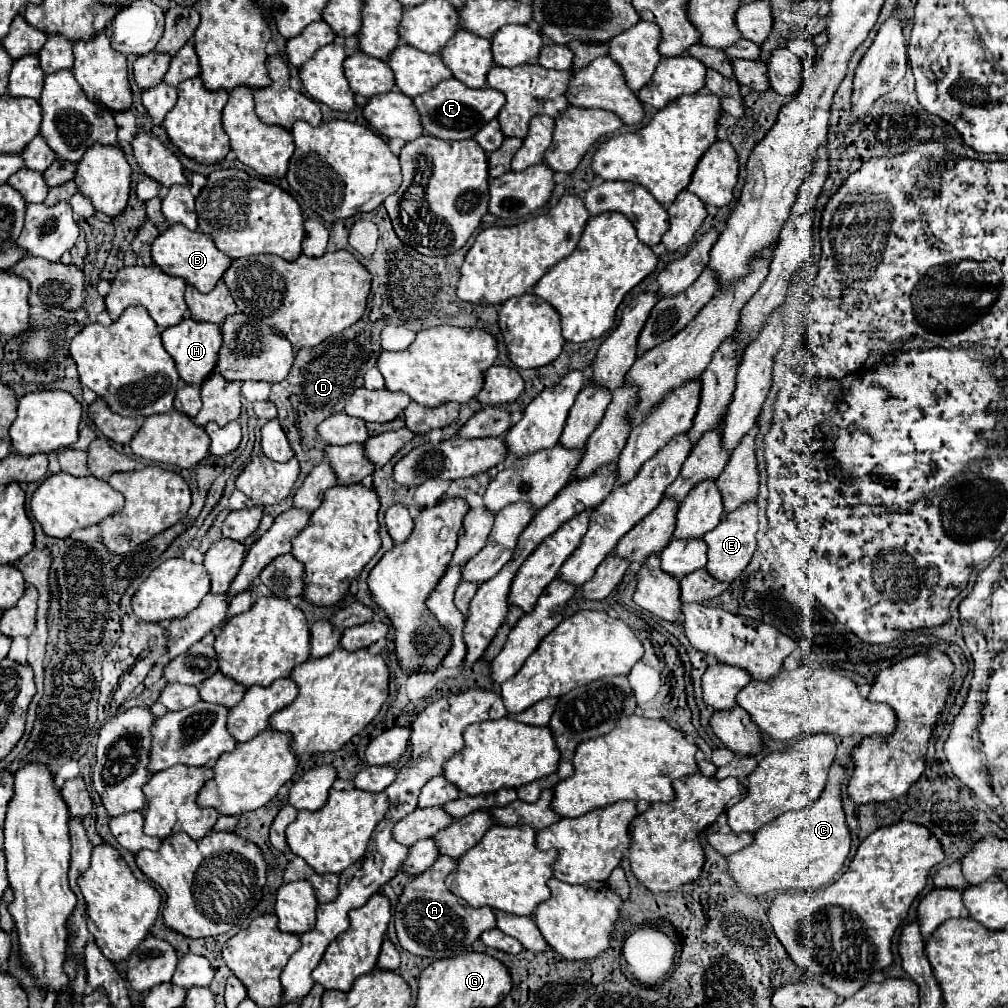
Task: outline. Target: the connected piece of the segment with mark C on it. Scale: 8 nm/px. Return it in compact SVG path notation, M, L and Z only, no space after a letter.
M833 765L827 789L815 805L779 815L755 833L753 845L727 857L729 873L743 893L759 895L785 889L821 889L833 879L833 875L843 867L851 847L841 803L841 785L845 775L845 767Z

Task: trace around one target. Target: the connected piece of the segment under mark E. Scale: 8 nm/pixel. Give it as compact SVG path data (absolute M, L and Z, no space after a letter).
M757 503L751 505L741 505L739 509L735 509L735 513L725 515L723 521L717 525L717 529L713 529L711 533L707 533L707 537L703 537L709 551L709 561L707 561L707 573L723 583L731 583L733 579L739 577L739 573L743 573L743 569L749 565L755 549L757 549Z

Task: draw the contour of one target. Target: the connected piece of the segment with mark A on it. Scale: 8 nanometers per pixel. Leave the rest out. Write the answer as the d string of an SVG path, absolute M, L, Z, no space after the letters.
M441 855L435 865L423 875L417 875L405 885L397 905L395 905L395 929L403 949L413 955L423 955L431 959L445 959L453 955L463 955L475 939L487 929L495 929L495 915L489 907L473 909L461 897L455 897L445 887L445 877L457 867L457 859Z

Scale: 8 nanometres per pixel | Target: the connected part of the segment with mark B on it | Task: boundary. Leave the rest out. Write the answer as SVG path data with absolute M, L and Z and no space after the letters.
M169 225L167 231L163 231L153 247L151 247L153 261L167 273L167 275L179 275L191 285L195 285L199 291L207 293L211 291L217 281L223 277L223 273L229 269L231 259L217 249L215 241L201 231L189 231L185 225Z

